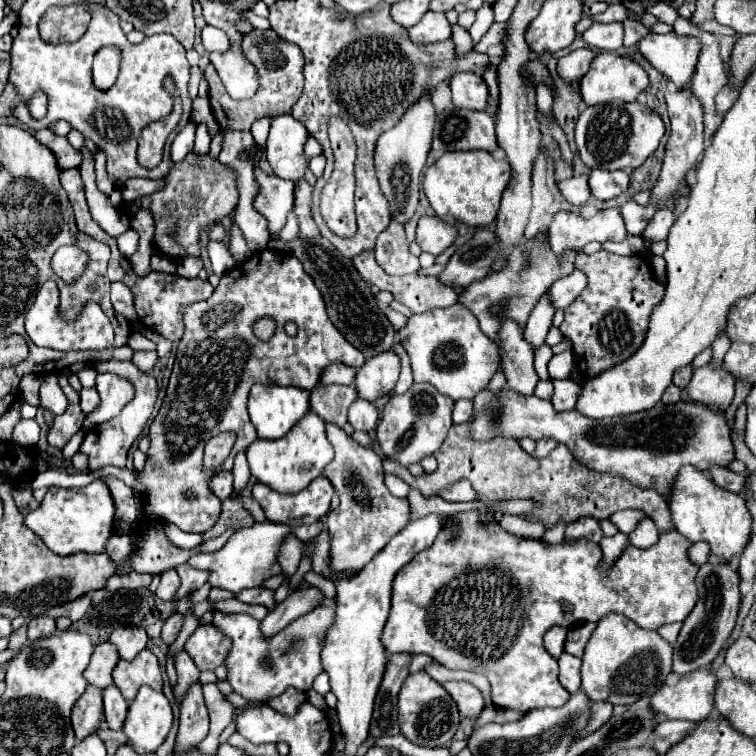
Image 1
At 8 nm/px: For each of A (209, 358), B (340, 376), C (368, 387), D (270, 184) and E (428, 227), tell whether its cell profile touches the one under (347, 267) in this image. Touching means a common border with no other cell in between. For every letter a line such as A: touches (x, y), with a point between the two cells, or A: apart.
A: touches (325, 305)
B: apart
C: touches (380, 353)
D: touches (294, 195)
E: apart

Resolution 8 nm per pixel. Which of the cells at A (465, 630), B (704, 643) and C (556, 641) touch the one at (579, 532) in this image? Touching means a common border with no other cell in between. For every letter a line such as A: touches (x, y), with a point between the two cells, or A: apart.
A: touches (581, 539)
B: apart
C: apart

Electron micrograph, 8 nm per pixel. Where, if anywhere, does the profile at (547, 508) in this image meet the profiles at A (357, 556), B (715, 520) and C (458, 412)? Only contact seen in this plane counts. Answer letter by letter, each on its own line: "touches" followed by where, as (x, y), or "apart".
A: touches (382, 466)
B: touches (669, 512)
C: touches (461, 423)

